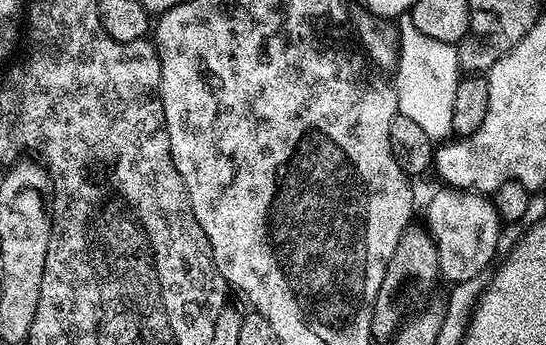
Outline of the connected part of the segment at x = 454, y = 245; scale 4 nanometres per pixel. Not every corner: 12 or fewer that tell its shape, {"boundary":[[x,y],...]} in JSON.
{"boundary":[[451,187],[428,201],[448,283],[473,281],[498,253],[491,200]]}

